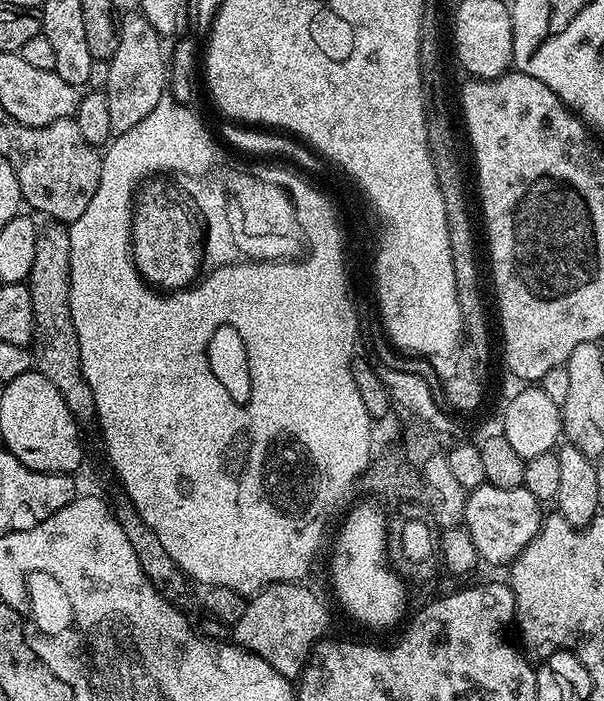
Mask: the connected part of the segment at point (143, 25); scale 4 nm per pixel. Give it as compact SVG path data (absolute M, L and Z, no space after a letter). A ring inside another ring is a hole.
M139 11L130 12L119 17L120 41L118 50L114 50L114 58L108 61L110 78L107 94L110 102L110 126L113 133L134 130L158 102L165 99L166 89L170 84L170 64L166 59L165 41L146 22Z

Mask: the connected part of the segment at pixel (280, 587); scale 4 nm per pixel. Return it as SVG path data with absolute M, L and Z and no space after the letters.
M300 582L268 585L248 600L242 618L234 625L235 643L247 652L258 654L278 674L289 678L299 677L312 648L325 639L327 632L324 631L328 628L328 612L323 602L304 586Z

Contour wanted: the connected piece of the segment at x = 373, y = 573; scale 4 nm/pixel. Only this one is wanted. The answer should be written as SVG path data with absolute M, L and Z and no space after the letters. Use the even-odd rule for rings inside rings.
M360 509L344 516L344 525L336 536L336 545L332 548L332 588L340 599L340 604L360 624L368 628L392 628L404 614L405 581L393 571L388 562L388 538L381 528L380 516L371 509Z

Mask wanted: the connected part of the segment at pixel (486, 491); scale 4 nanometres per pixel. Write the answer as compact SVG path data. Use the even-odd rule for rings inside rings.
M485 482L468 492L463 527L468 529L470 538L474 538L474 546L485 565L488 563L508 566L539 534L542 523L540 508L541 501L536 500L530 490L523 487L502 490Z

